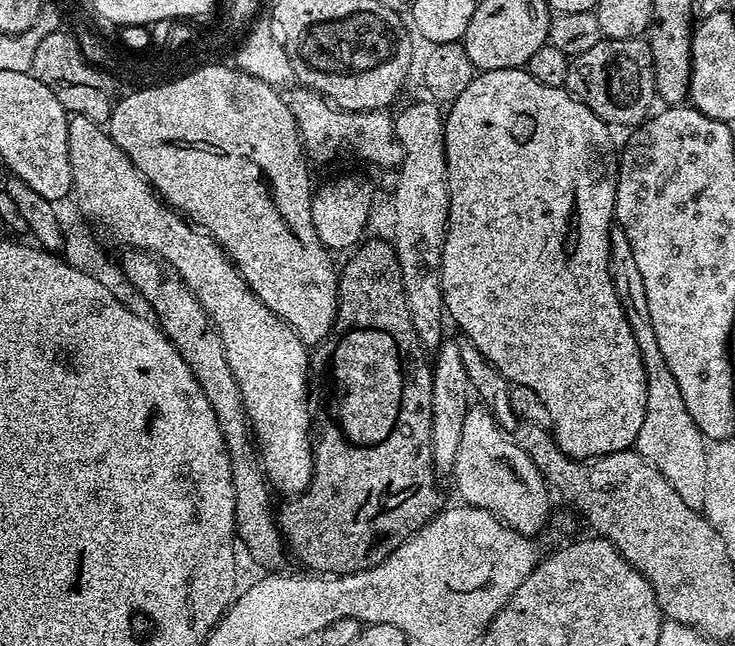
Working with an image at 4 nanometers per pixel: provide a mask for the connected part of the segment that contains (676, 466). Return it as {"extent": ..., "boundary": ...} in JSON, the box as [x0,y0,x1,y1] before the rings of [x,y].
{"extent":[610,246,704,509],"boundary":[[[624,246],[613,247],[610,267],[617,298],[629,320],[645,370],[645,418],[636,438],[635,451],[639,452],[642,459],[651,460],[655,464],[666,482],[678,490],[678,498],[682,498],[686,506],[699,509],[701,497],[704,496],[704,456],[700,436],[696,435],[696,428],[691,424],[692,418],[686,410],[686,402],[682,402],[682,390],[678,390],[678,382],[674,382],[674,374],[670,374],[666,358],[662,358],[658,334],[654,334],[654,322],[650,322],[650,306],[646,306],[646,286],[642,286],[642,274],[638,274],[638,266]]]}

